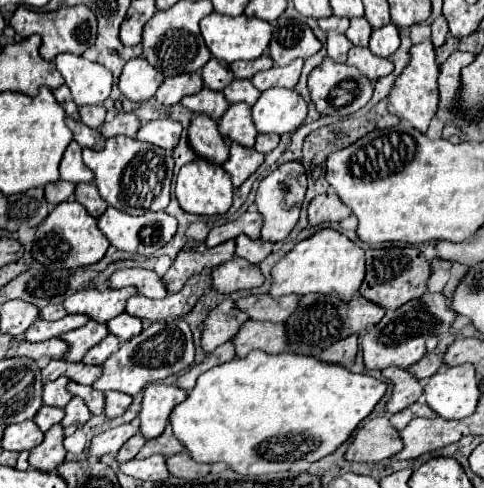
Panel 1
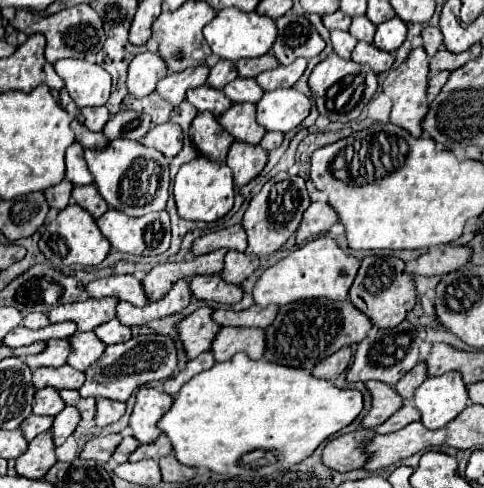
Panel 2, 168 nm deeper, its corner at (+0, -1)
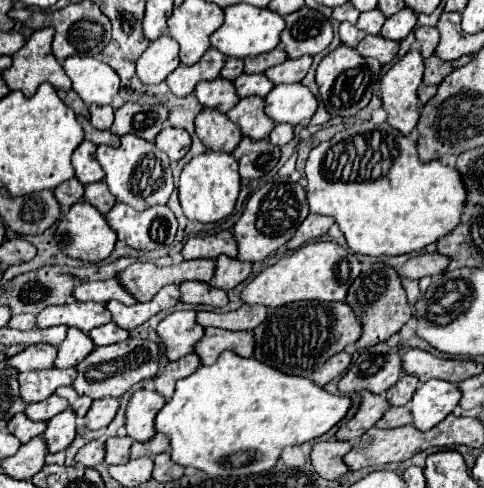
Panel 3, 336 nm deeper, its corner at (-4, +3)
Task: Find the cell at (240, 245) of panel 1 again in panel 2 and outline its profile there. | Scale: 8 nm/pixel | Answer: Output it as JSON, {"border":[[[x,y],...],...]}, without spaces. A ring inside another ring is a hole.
{"border":[[[227,252],[225,268],[221,272],[223,280],[241,284],[259,268],[259,256],[249,256],[247,252]]]}

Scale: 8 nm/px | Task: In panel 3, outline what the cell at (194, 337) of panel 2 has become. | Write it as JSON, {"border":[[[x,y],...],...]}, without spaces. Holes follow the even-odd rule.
{"border":[[[193,310],[173,312],[159,322],[155,328],[157,336],[165,344],[165,356],[169,362],[179,360],[181,356],[193,352],[193,346],[203,336],[203,326],[195,322]]]}

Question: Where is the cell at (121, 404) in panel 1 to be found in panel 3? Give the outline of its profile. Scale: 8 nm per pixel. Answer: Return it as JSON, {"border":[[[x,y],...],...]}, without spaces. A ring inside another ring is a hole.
{"border":[[[101,398],[101,400],[93,400],[89,412],[87,412],[87,428],[89,430],[99,430],[99,428],[105,428],[115,412],[119,408],[119,402],[115,398]]]}

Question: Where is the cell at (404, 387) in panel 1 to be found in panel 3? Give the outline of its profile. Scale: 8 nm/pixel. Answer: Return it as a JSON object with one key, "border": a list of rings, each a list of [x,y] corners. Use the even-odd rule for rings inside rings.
{"border":[[[361,392],[361,406],[355,412],[355,416],[341,424],[335,438],[337,440],[355,440],[359,436],[363,436],[365,430],[369,430],[371,426],[375,426],[375,422],[383,416],[383,412],[387,410],[387,400],[383,396],[375,396],[371,392]]]}

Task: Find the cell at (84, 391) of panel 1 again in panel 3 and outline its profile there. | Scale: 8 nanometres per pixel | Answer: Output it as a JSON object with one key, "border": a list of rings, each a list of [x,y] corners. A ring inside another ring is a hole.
{"border":[[[65,386],[65,388],[57,388],[57,396],[65,398],[69,402],[69,408],[77,414],[77,416],[85,416],[89,406],[91,406],[91,398],[89,396],[79,396],[71,386]]]}

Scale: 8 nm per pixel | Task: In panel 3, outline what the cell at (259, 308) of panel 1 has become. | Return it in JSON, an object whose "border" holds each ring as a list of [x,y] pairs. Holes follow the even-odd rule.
{"border":[[[241,306],[235,312],[197,312],[197,324],[203,328],[215,326],[225,330],[253,330],[257,328],[267,316],[265,306]]]}

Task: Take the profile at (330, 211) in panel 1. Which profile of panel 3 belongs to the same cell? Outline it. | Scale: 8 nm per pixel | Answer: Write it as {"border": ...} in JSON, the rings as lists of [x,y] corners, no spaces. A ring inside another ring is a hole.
{"border":[[[309,214],[303,224],[297,228],[295,236],[287,242],[287,248],[289,250],[297,250],[301,248],[303,244],[315,240],[315,238],[321,238],[323,234],[327,234],[327,230],[333,226],[333,218],[331,216],[319,216],[319,214]]]}

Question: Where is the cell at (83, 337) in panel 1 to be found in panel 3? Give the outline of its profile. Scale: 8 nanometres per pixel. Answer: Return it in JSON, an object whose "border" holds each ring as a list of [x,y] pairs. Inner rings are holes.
{"border":[[[37,344],[37,346],[27,346],[19,354],[7,360],[11,368],[17,368],[17,372],[27,372],[27,370],[43,370],[51,368],[53,360],[57,356],[57,348],[49,344]]]}

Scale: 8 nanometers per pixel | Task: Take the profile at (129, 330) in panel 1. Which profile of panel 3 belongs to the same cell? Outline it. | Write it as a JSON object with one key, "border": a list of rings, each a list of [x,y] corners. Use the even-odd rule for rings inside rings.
{"border":[[[113,322],[93,328],[91,332],[87,332],[87,336],[93,340],[95,346],[109,346],[109,344],[117,344],[117,342],[123,342],[123,340],[129,338],[127,330],[119,328],[119,326],[113,324]]]}

